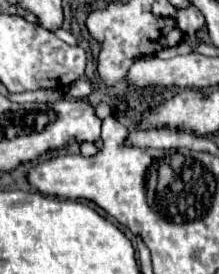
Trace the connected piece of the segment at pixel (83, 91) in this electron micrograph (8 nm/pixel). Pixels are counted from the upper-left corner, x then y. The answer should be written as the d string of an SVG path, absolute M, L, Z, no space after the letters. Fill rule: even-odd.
M86 78L77 80L74 84L66 88L65 95L69 98L83 99L88 97L92 92L91 83Z

